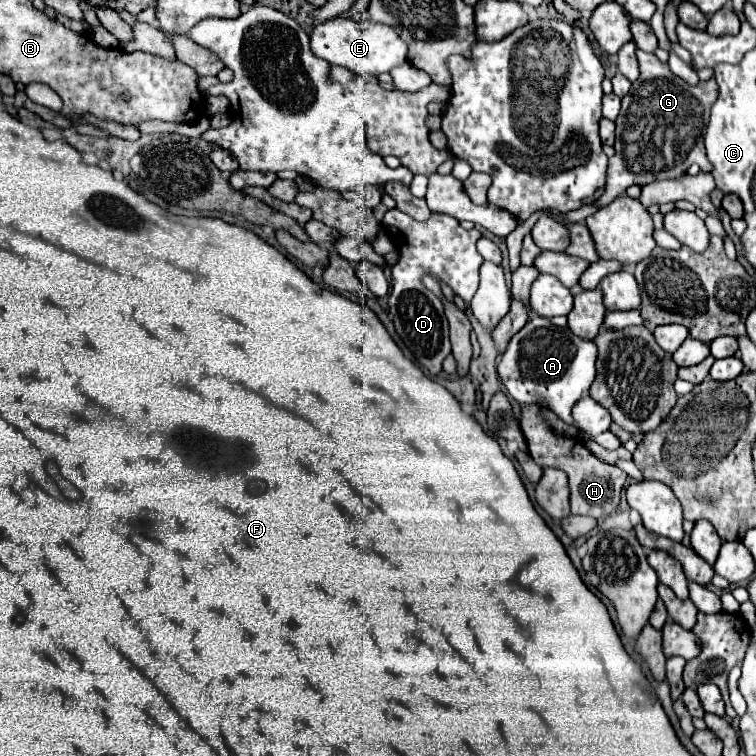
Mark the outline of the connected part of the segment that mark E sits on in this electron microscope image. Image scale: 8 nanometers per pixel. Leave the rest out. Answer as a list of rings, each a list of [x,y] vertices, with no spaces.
[[[335,17],[325,23],[315,25],[311,31],[311,51],[315,57],[325,59],[331,65],[347,67],[359,75],[381,75],[389,73],[393,67],[407,61],[407,43],[399,39],[399,35],[381,23],[371,21],[353,21],[345,17]]]

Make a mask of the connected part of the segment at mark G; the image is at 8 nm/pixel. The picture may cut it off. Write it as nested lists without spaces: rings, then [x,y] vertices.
[[[637,49],[637,59],[641,75],[639,81],[631,85],[629,95],[623,97],[621,113],[615,119],[615,155],[609,159],[605,193],[593,203],[595,207],[611,203],[631,185],[643,187],[657,179],[679,179],[693,163],[697,163],[703,173],[713,169],[705,155],[703,135],[709,123],[709,109],[719,95],[715,79],[691,87],[675,77],[669,65],[661,63],[655,53]]]

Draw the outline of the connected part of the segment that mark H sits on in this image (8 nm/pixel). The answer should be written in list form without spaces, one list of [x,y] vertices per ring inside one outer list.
[[[535,405],[523,407],[521,431],[527,439],[529,453],[539,467],[555,467],[555,469],[561,469],[567,473],[573,515],[587,515],[587,517],[599,519],[599,517],[605,517],[613,509],[613,505],[619,503],[619,495],[621,495],[627,475],[619,467],[599,461],[593,453],[589,453],[585,449],[585,445],[579,439],[569,439],[569,437],[551,433],[549,427],[539,417],[539,407],[535,407]]]

